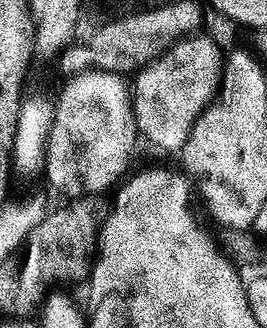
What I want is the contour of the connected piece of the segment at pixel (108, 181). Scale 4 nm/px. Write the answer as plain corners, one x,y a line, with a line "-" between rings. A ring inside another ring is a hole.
113,70
86,71
90,72
72,77
63,86
62,93
56,96
54,124
51,126
50,137
47,138
44,176
50,179
50,184
56,191
63,192
69,198
106,194
110,187
113,189
127,175
126,167
130,164
134,143
140,140
138,124
134,121
132,92
127,81
125,84
122,81
125,79

